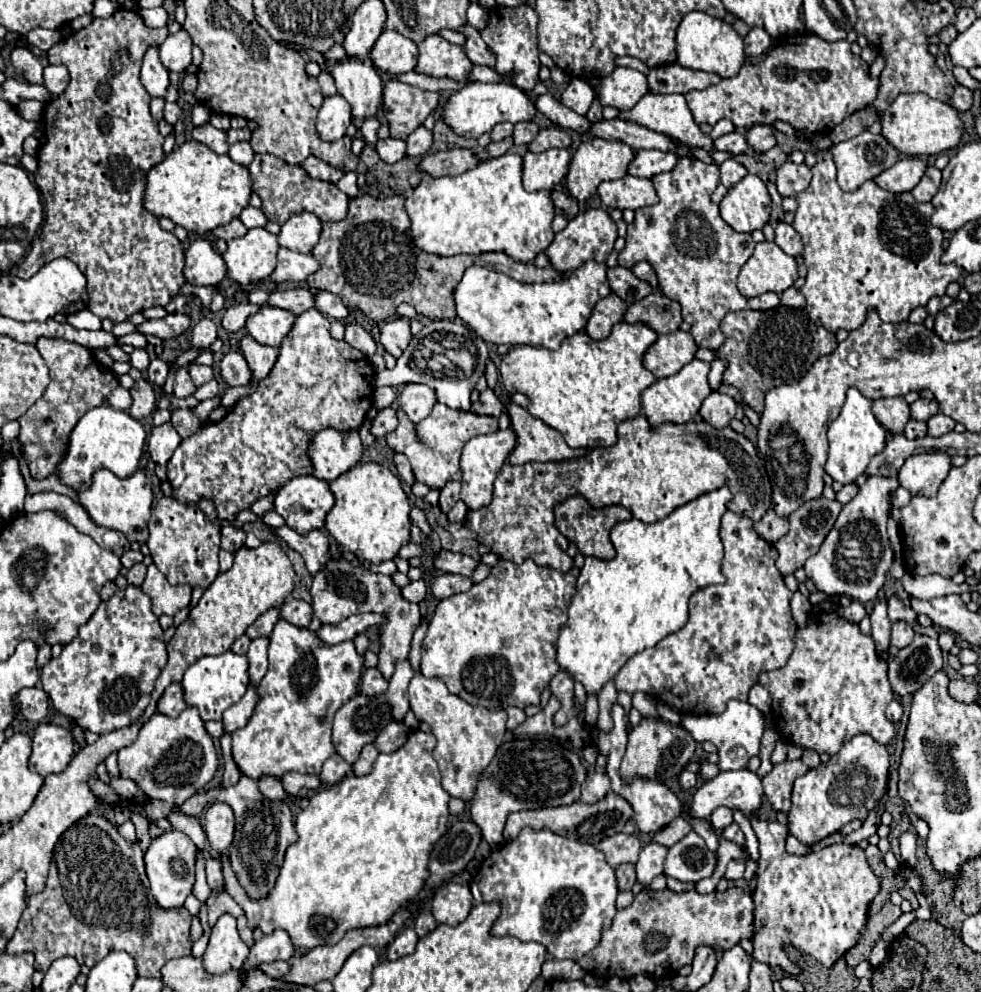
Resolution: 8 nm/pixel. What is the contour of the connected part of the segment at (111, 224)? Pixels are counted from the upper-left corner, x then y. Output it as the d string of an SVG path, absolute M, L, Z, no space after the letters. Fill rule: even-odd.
M119 7L111 17L93 19L91 25L79 29L71 39L49 49L49 63L65 65L71 81L59 97L45 105L41 119L47 143L43 143L37 153L39 169L35 171L35 183L43 195L45 221L27 257L17 265L17 277L29 279L45 263L67 257L87 277L89 309L101 319L113 319L113 323L127 321L127 317L137 311L167 305L173 295L179 295L185 283L185 257L179 239L163 231L157 217L143 209L147 171L165 159L165 151L157 121L149 113L151 95L143 87L139 71L149 45L161 45L165 37L165 27L151 29L137 11Z

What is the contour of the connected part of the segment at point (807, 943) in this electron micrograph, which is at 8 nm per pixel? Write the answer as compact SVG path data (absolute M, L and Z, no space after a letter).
M757 817L751 821L759 839L757 887L753 891L753 957L793 975L799 969L789 961L783 949L785 945L793 945L825 967L831 967L861 939L869 903L879 891L879 879L869 867L865 851L859 845L835 843L809 855L791 855L785 849L785 825L777 821L761 821Z

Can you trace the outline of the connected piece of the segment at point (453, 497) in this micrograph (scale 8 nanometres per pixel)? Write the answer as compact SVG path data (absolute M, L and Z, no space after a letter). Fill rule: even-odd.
M449 481L449 483L441 489L439 507L441 507L443 513L447 513L447 511L459 501L459 489L461 489L461 483L459 483L459 481Z

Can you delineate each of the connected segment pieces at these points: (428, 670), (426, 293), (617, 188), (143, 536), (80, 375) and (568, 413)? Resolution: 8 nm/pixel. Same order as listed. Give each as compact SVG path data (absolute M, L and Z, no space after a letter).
M499 559L487 579L475 583L465 593L455 593L453 597L439 601L423 641L421 673L425 677L441 679L453 695L459 695L471 705L487 709L539 705L543 689L559 671L555 641L559 627L567 621L567 607L573 593L575 577L571 573L561 573L549 565L537 565L531 559L521 565Z
M369 195L355 197L349 201L349 213L343 221L337 223L323 223L323 233L319 243L311 251L313 257L319 261L317 273L309 275L305 283L311 289L321 289L329 291L337 297L343 299L351 309L361 309L369 319L373 321L385 321L391 315L395 315L397 305L403 301L415 307L415 311L423 317L429 319L453 319L455 317L455 305L453 305L453 289L461 281L463 271L469 265L481 265L499 273L505 273L521 283L545 283L545 281L557 281L561 277L559 271L553 267L537 269L533 263L513 263L511 257L505 253L481 253L481 255L451 255L451 257L441 257L441 255L431 255L425 251L419 251L413 247L413 239L409 233L409 217L405 213L405 199L401 195L387 197L387 199L373 199Z
M625 175L623 179L607 181L599 185L601 203L617 209L639 209L647 205L655 205L659 201L653 183L649 179Z
M99 469L93 475L91 487L87 491L79 493L79 503L89 511L91 519L97 525L121 531L129 541L137 541L141 545L147 541L147 537L149 537L147 523L149 523L149 517L151 517L153 491L151 491L151 483L147 481L143 471L137 471L127 479L119 479L111 471Z
M41 337L35 347L39 349L41 357L45 359L51 375L51 383L45 391L45 395L27 409L23 417L19 417L21 423L21 453L27 459L29 471L35 479L45 479L55 473L55 465L63 457L67 449L67 439L77 421L93 407L105 405L113 409L127 411L131 407L131 395L125 387L121 387L117 375L101 365L89 349L83 345L65 341L65 339L47 339Z
M625 321L613 325L611 335L607 339L595 341L587 333L575 333L567 337L557 351L537 349L531 345L513 347L501 361L501 379L507 393L521 391L531 401L527 411L541 419L545 425L557 429L565 443L573 449L585 447L611 447L617 443L617 425L631 417L637 417L641 411L641 391L653 385L657 379L651 371L643 367L643 353L657 341L657 333L647 325L629 325Z

